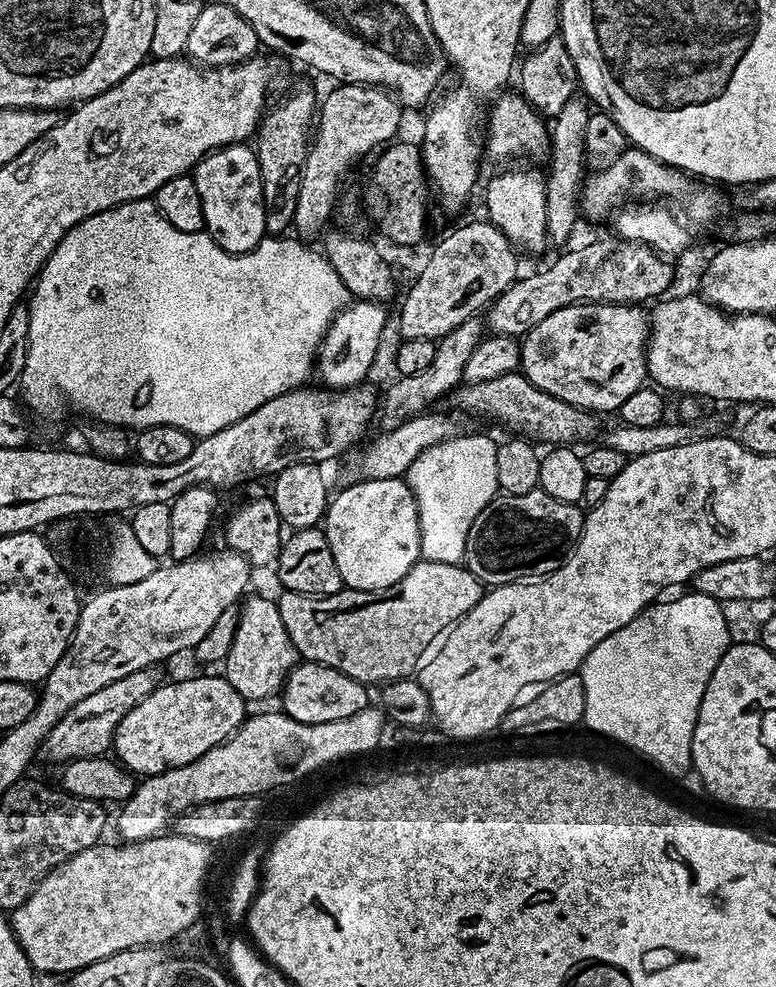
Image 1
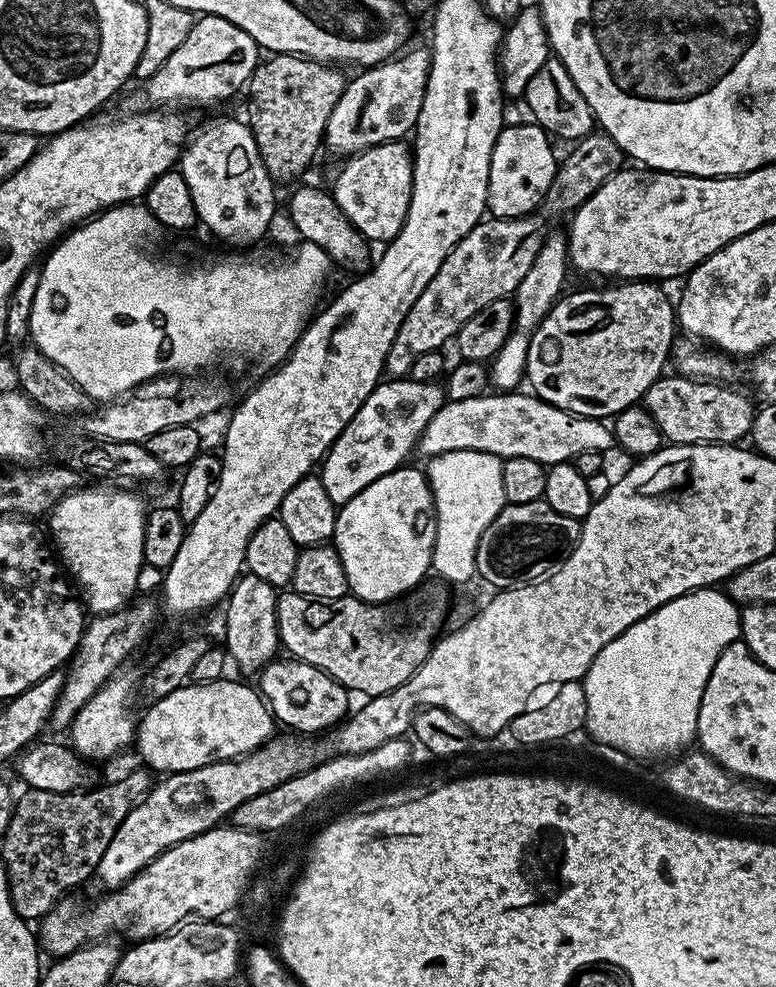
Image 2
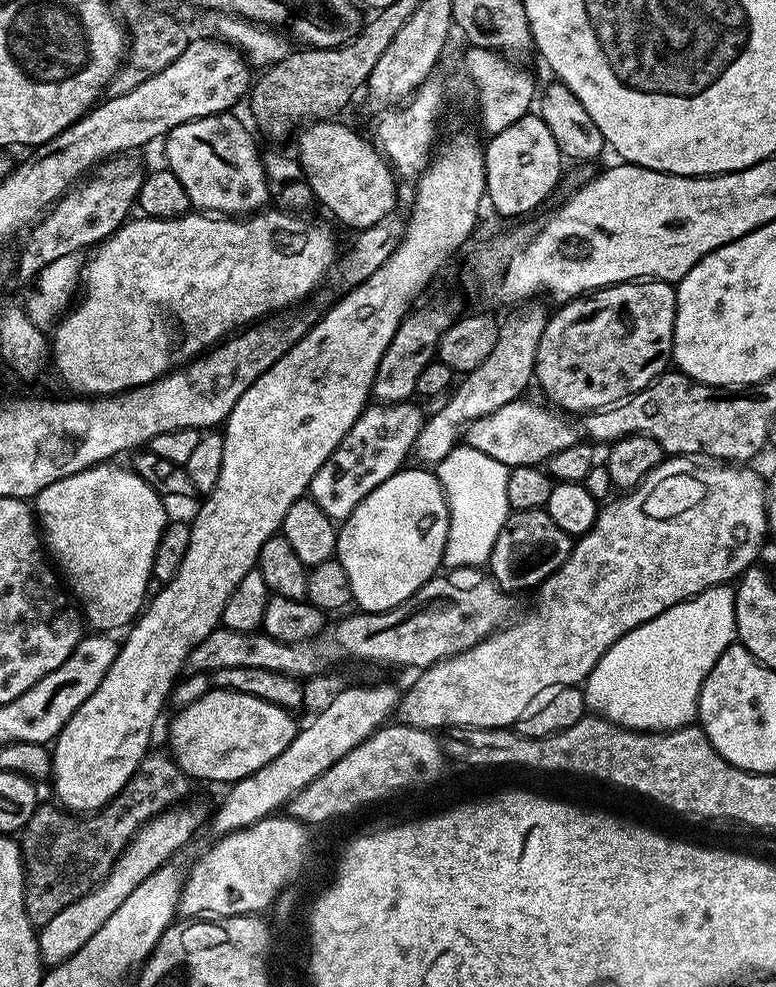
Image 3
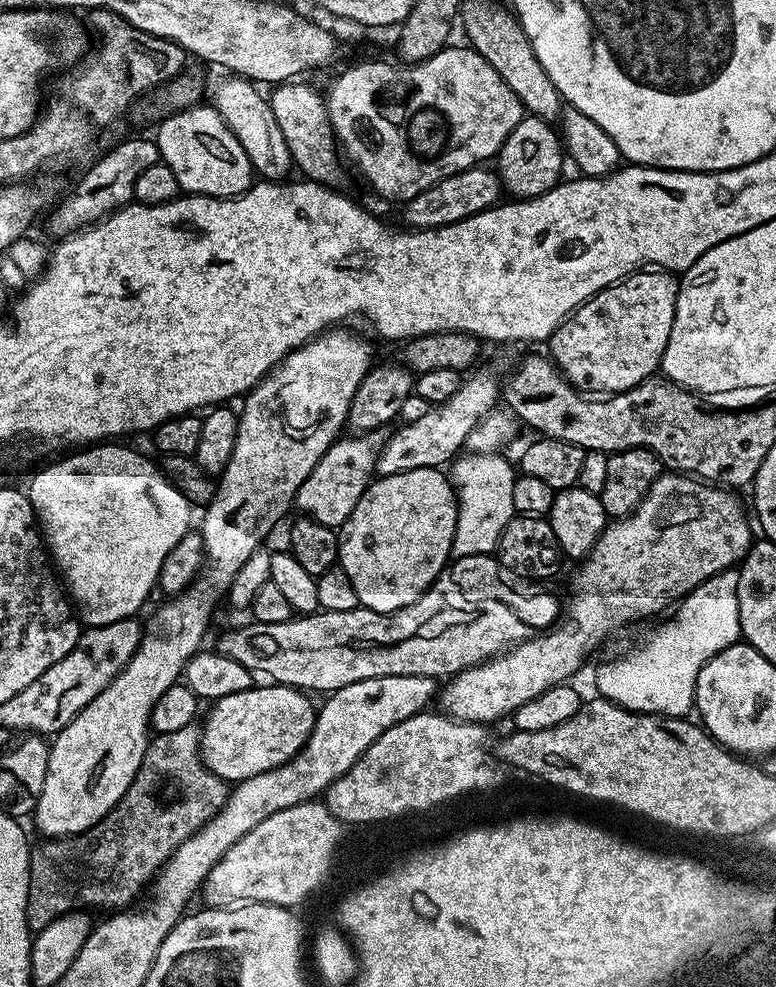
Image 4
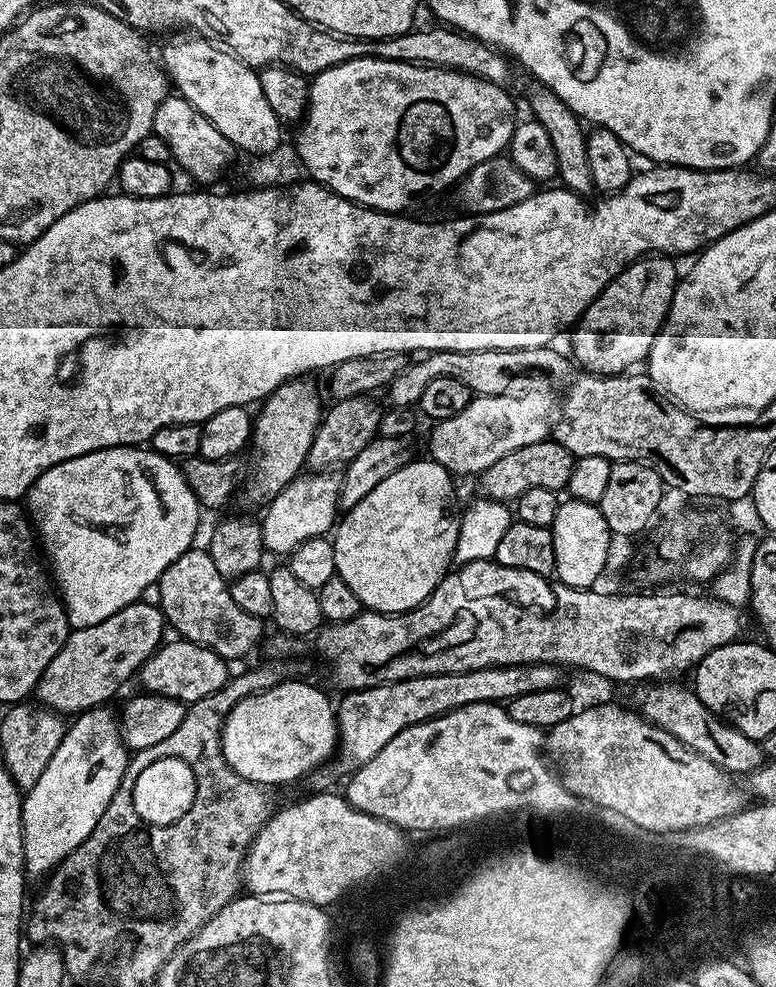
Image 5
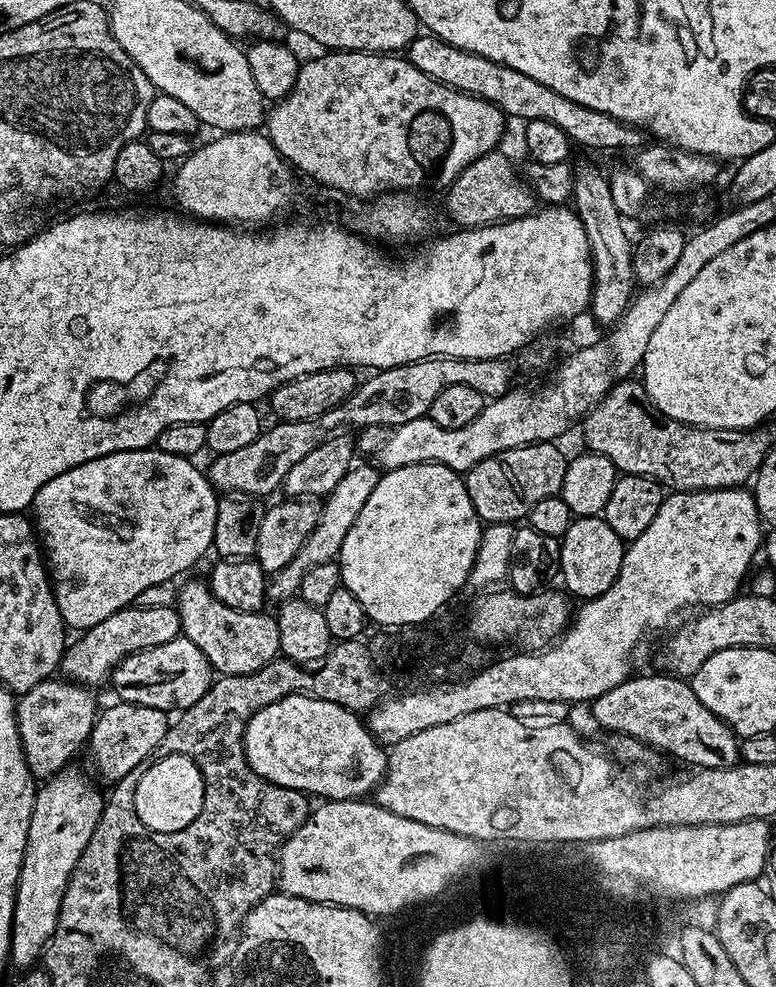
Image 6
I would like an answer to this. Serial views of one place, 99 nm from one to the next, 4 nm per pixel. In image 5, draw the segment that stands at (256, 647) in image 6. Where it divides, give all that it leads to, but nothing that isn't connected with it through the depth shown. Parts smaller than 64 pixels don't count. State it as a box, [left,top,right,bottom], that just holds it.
[159,547,265,662]

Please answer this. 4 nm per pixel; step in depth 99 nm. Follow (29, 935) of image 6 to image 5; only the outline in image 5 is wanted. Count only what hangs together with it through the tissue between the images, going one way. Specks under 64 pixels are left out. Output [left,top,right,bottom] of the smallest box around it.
[20,706,130,877]

